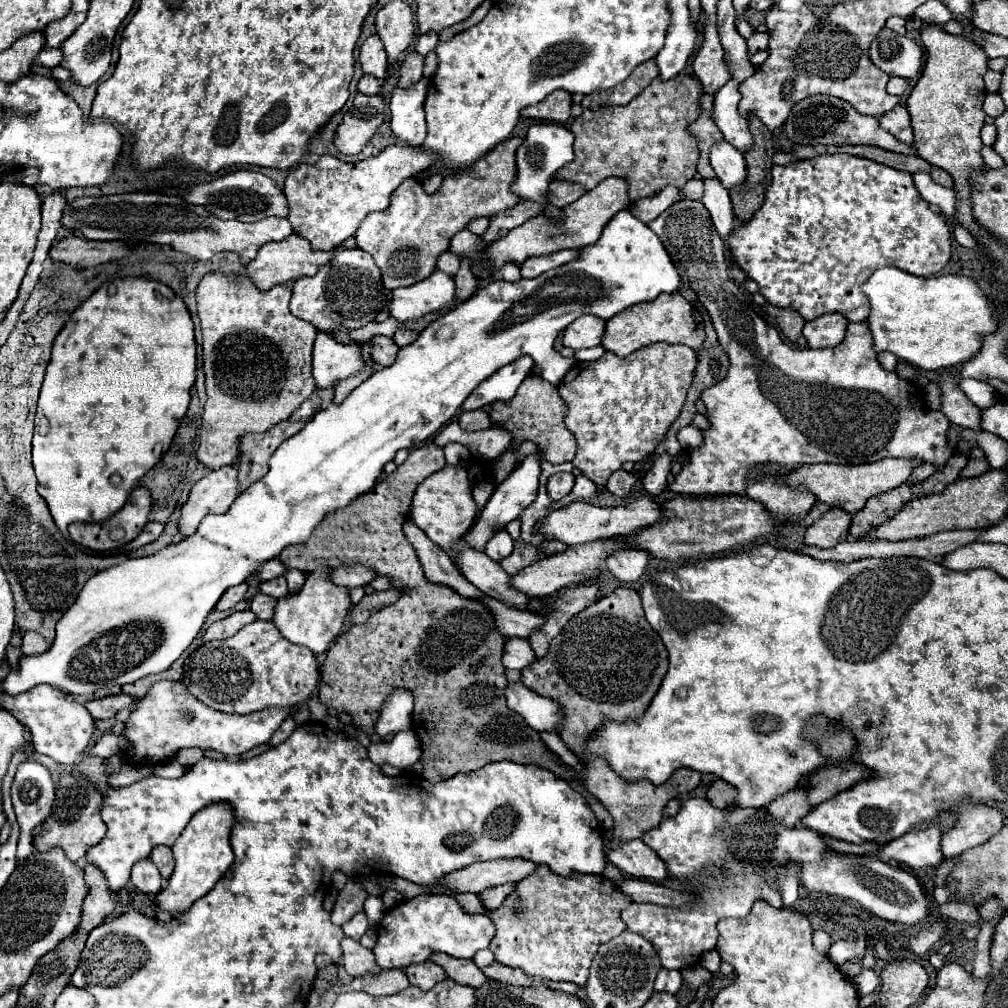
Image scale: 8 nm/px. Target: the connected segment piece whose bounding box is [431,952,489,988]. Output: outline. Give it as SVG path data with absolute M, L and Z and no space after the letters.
M433 954L431 962L439 964L449 978L453 978L459 984L467 984L473 988L481 988L489 978L475 966L473 960L463 960L463 958L453 958L449 954Z

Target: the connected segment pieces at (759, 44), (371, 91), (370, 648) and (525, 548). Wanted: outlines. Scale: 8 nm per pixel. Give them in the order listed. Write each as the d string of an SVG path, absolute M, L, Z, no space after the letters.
M755 32L749 40L747 40L747 50L749 54L755 54L759 50L767 50L767 44L769 44L769 34L767 32Z
M363 76L357 84L357 90L361 94L367 94L367 96L375 96L379 94L379 88L381 88L381 82L375 78L375 76Z
M429 442L409 452L409 458L397 466L397 470L389 476L385 476L371 492L361 494L353 504L347 508L339 508L337 512L331 512L315 530L309 540L287 546L279 560L287 568L297 568L301 572L313 572L321 566L353 566L353 564L365 564L371 570L377 570L377 576L387 576L393 584L393 588L405 590L403 596L391 604L373 614L365 624L351 626L347 632L343 632L327 650L325 664L321 666L321 686L319 686L319 702L327 708L335 708L337 712L351 714L355 726L359 726L367 736L375 732L375 722L379 720L381 704L387 700L389 692L397 688L405 688L415 698L415 710L413 710L413 732L421 742L421 764L423 764L423 778L429 782L447 780L459 772L473 772L483 768L485 764L499 762L499 760L511 760L517 764L537 764L555 776L567 780L573 789L582 794L597 817L603 830L613 828L613 818L605 807L590 793L588 793L567 768L561 766L559 758L547 750L547 746L541 742L539 732L525 724L525 720L507 708L505 704L505 668L501 664L505 636L497 630L497 626L489 626L489 618L493 618L491 610L479 602L459 596L453 588L443 584L431 584L423 576L423 568L419 564L419 558L413 550L413 546L403 536L403 522L409 518L409 506L413 492L419 482L423 482L433 472L441 470L445 466L443 448Z
M515 542L515 548L513 548L511 556L509 556L507 560L503 560L501 566L503 566L511 576L515 576L521 568L527 568L527 566L531 566L533 562L537 562L539 558L543 558L543 554L545 554L543 550L545 550L545 548L541 548L541 546Z

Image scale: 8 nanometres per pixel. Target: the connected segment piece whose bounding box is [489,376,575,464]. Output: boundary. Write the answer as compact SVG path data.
M527 376L521 386L517 388L517 394L511 400L495 402L491 406L491 422L495 428L503 428L511 434L511 444L507 450L519 448L525 440L531 440L537 444L543 458L551 464L563 464L571 462L575 456L575 440L573 434L565 428L563 416L565 416L565 404L557 392L557 386L549 384L541 376Z

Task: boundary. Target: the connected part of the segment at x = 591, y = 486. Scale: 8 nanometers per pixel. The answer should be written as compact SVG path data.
M579 474L577 480L575 480L575 488L571 490L571 494L563 498L563 500L555 501L549 507L549 512L555 511L567 504L570 504L574 500L589 500L596 496L597 486L587 476Z

